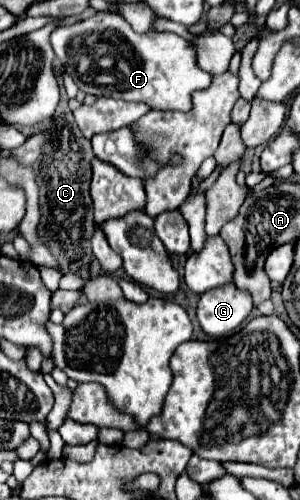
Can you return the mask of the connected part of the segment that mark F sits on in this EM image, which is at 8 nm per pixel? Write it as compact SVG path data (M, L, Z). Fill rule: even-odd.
M91 16L71 26L61 26L51 34L51 46L59 62L63 62L65 70L73 76L79 90L93 96L111 96L117 100L131 100L151 104L151 110L191 110L191 96L197 90L209 88L213 74L199 68L197 50L193 44L171 32L147 32L137 34L121 16Z

